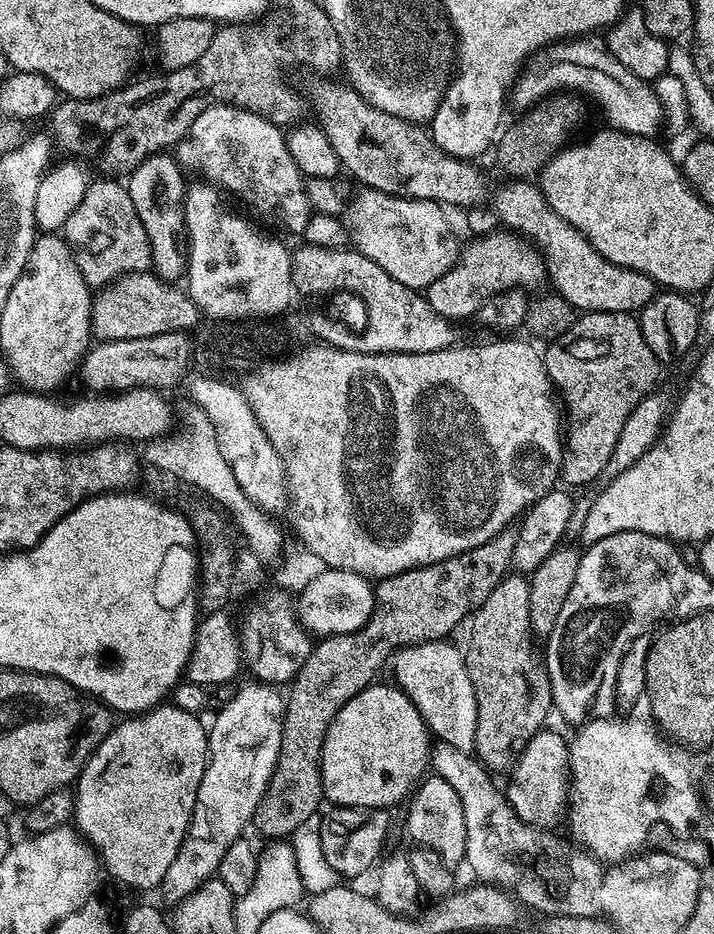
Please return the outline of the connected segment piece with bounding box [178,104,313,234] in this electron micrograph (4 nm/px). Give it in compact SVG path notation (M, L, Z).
M216 104L213 108L198 114L187 136L178 145L178 163L182 169L205 176L208 179L205 181L221 189L229 188L232 192L244 192L245 206L253 208L266 223L273 224L276 228L289 228L296 234L303 233L308 217L313 215L312 207L308 205L303 191L305 177L288 152L288 143L281 125L271 124L266 118L245 108L235 108L233 104Z

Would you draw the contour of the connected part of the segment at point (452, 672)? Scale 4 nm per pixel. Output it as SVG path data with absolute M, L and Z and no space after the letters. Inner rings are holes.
M432 640L430 643L408 645L399 649L392 658L396 676L395 683L414 702L429 731L438 739L452 744L454 748L471 753L475 749L477 732L477 699L474 698L473 683L466 670L463 649L456 648L448 640Z

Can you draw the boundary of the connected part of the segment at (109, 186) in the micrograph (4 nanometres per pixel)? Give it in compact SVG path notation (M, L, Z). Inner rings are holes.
M93 179L89 183L86 194L82 194L82 202L78 202L70 218L66 218L62 229L62 238L72 252L72 261L92 290L103 288L119 276L146 272L152 267L150 242L127 187L119 179L107 179Z

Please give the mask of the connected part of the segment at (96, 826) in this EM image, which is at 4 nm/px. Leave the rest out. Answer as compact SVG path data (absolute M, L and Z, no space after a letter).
M157 706L149 711L141 712L133 715L131 718L124 720L115 725L108 737L96 747L92 757L84 764L84 768L80 771L78 779L74 784L74 795L76 797L76 815L74 817L75 827L81 836L88 841L96 850L97 856L105 873L108 872L116 880L121 880L128 888L152 888L159 889L162 878L166 878L166 870L170 870L170 862L174 862L174 854L178 854L178 850L184 841L184 835L188 832L188 827L192 821L192 811L194 810L194 802L198 794L198 786L202 782L202 774L208 765L208 734L205 725L200 725L200 716L178 709L175 706Z

